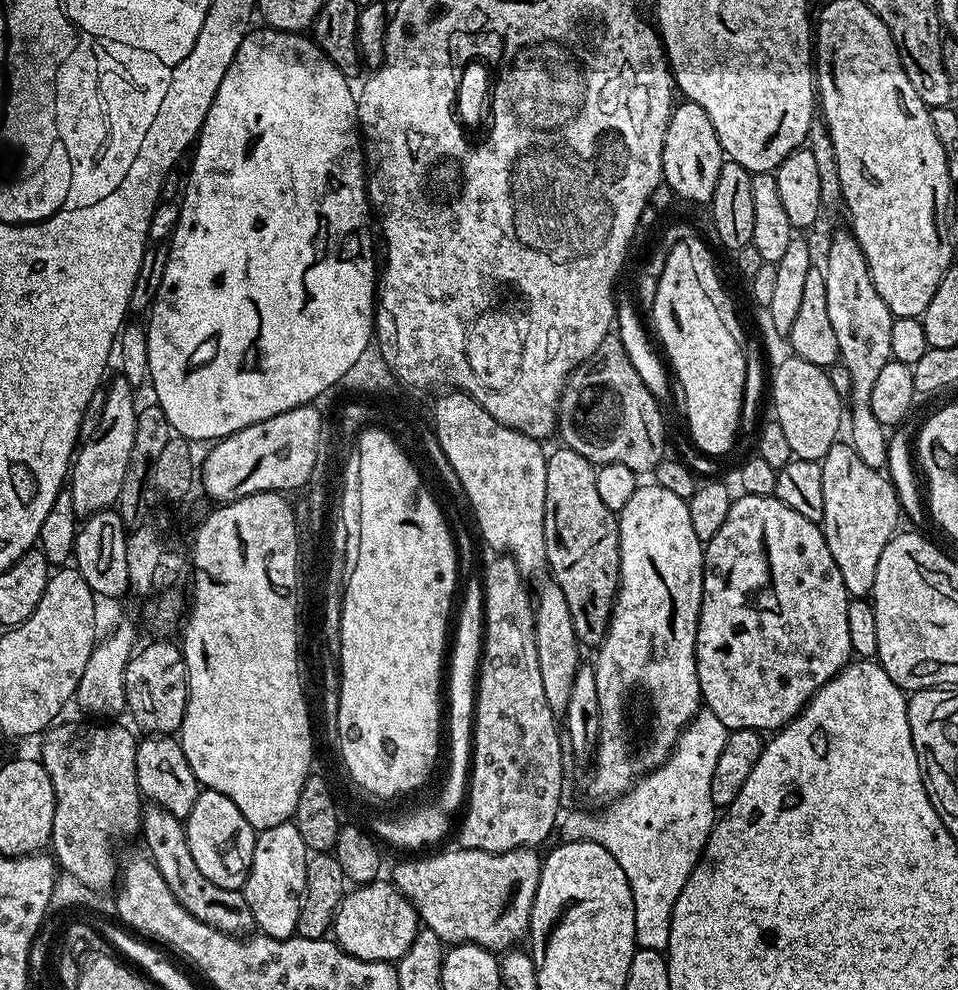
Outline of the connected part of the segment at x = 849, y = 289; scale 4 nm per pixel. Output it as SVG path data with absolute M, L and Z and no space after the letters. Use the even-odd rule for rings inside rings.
M851 233L840 234L831 242L826 262L824 281L827 288L828 325L835 343L837 340L843 352L841 361L851 376L852 388L848 395L851 434L848 438L855 452L868 466L883 469L888 459L888 434L885 427L874 418L869 402L879 371L892 357L890 334L894 317L878 292L875 289L870 290L869 266L860 244ZM868 292L875 306L874 317L860 316L860 300L866 299Z

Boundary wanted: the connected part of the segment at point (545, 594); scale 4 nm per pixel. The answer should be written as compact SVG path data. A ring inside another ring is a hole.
M544 574L534 584L534 642L538 646L538 662L542 670L542 686L546 690L546 702L553 713L563 713L568 705L570 690L574 686L576 672L582 666L580 651L582 645L574 634L574 618L570 618L570 606L566 606L566 594L553 580L551 575Z

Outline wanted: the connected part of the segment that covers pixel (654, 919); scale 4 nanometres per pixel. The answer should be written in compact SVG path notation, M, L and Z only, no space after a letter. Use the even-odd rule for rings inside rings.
M697 712L691 724L681 732L668 759L643 778L637 779L624 795L613 799L605 812L572 812L559 821L558 832L564 835L561 837L565 841L598 842L610 850L610 854L614 854L622 866L622 874L626 874L634 898L636 942L641 948L664 952L668 947L672 907L674 902L678 902L678 894L682 894L690 874L695 870L718 819L718 809L710 798L710 782L714 778L714 766L718 766L718 754L722 754L722 746L726 746L729 731L712 712Z

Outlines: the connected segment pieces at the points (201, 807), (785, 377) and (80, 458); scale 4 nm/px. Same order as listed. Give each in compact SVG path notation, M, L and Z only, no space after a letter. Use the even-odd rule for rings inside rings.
M201 790L186 817L184 829L190 854L194 854L194 862L198 862L198 870L202 870L202 874L218 886L243 889L252 865L258 832L250 822L246 822L242 810L238 810L226 794Z
M793 354L774 368L772 376L772 408L774 418L790 442L793 457L798 460L823 460L832 444L837 443L840 419L846 416L842 395L831 385L827 371L812 360L801 360Z
M131 423L108 424L100 427L92 438L77 447L70 465L70 491L77 517L90 517L96 512L111 509L117 503L134 447L132 429Z

